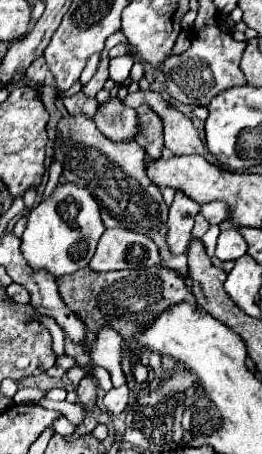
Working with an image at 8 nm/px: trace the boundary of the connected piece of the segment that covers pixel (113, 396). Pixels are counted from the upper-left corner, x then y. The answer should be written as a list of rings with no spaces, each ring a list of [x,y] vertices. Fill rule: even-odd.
[[[127,386],[111,388],[111,390],[105,394],[105,398],[103,398],[105,408],[107,408],[111,414],[123,412],[125,406],[127,406],[127,394],[129,394],[129,388],[127,388]]]

